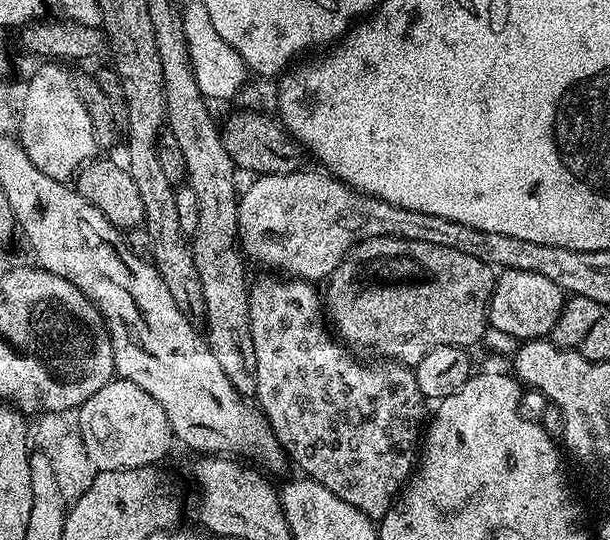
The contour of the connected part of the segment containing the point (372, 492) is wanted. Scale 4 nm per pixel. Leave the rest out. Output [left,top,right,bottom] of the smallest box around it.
[249,276,427,520]

